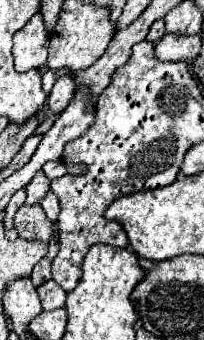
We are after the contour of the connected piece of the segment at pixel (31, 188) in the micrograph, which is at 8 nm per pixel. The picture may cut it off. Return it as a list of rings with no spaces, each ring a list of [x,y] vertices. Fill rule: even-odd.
[[[39,170],[37,176],[27,184],[27,200],[25,200],[25,204],[29,204],[29,206],[39,204],[47,192],[49,192],[49,178],[45,176],[43,170]]]

